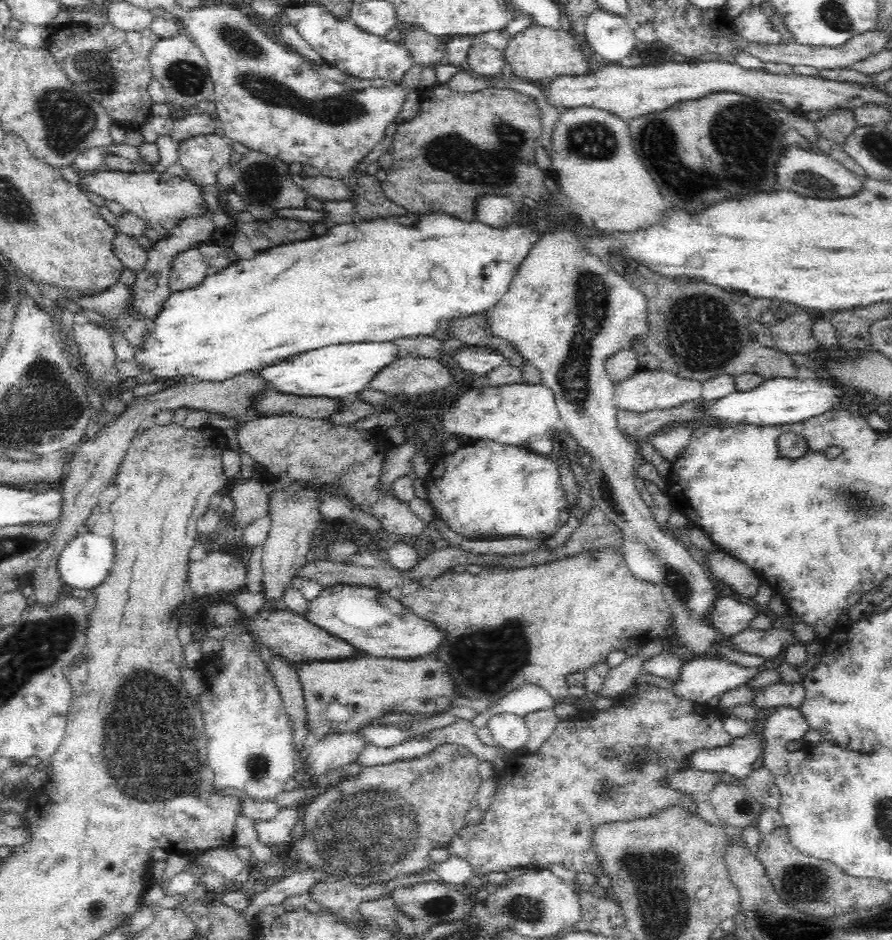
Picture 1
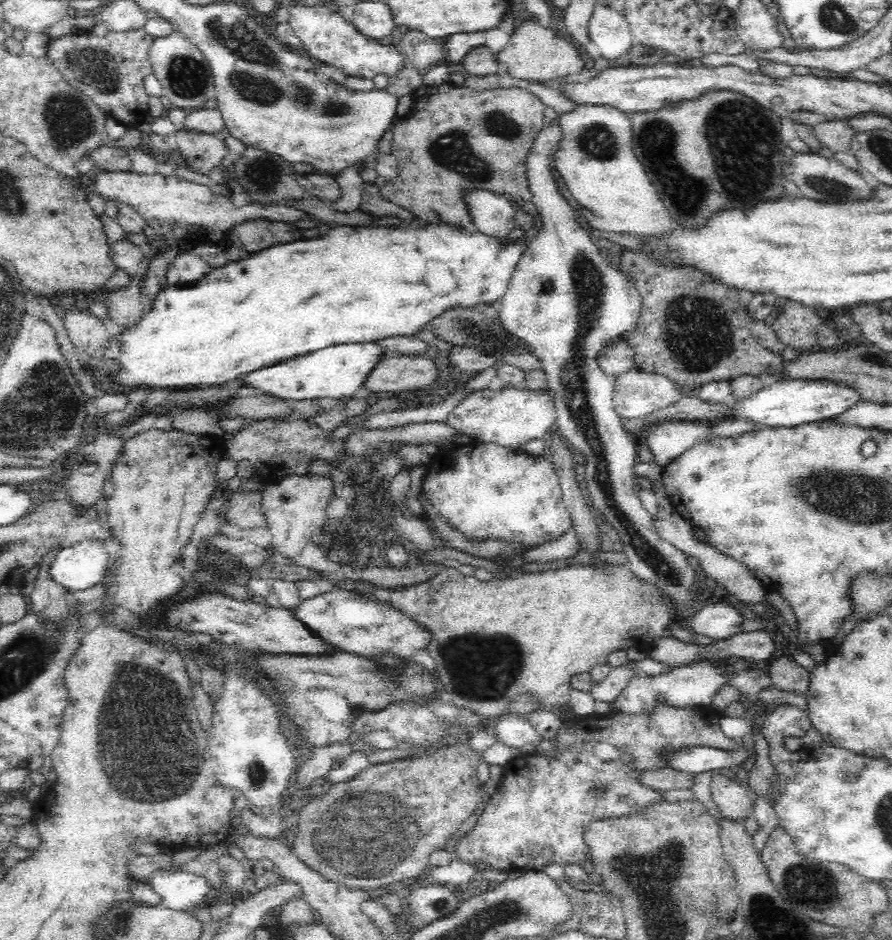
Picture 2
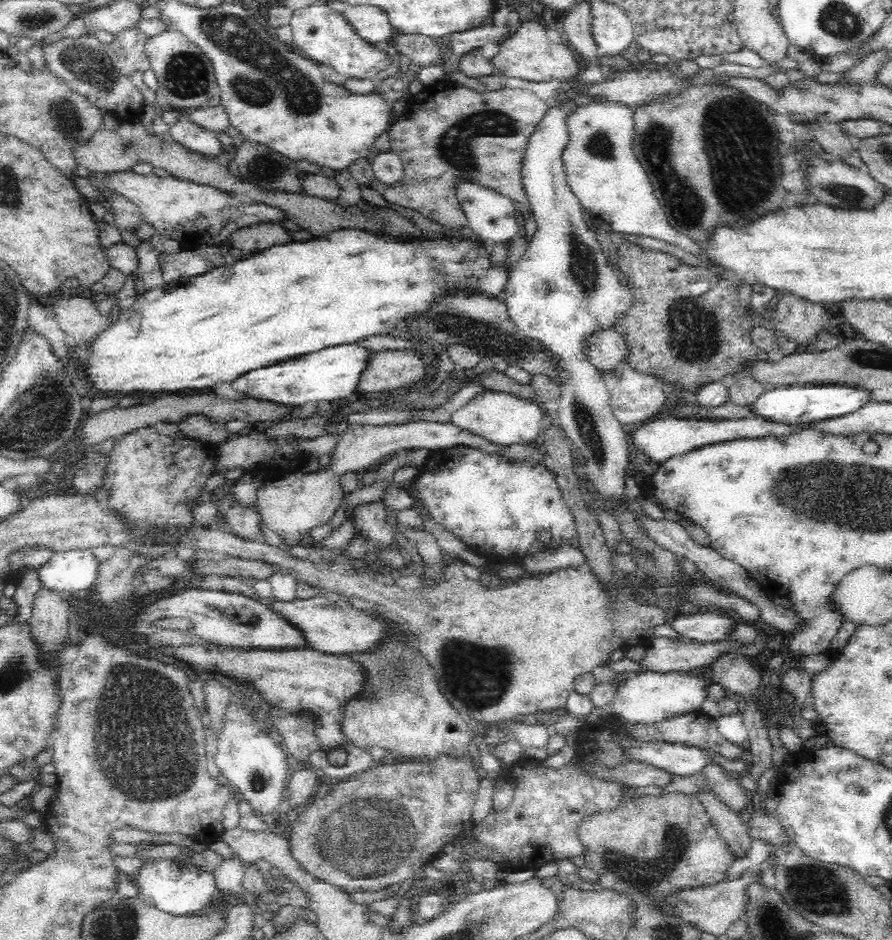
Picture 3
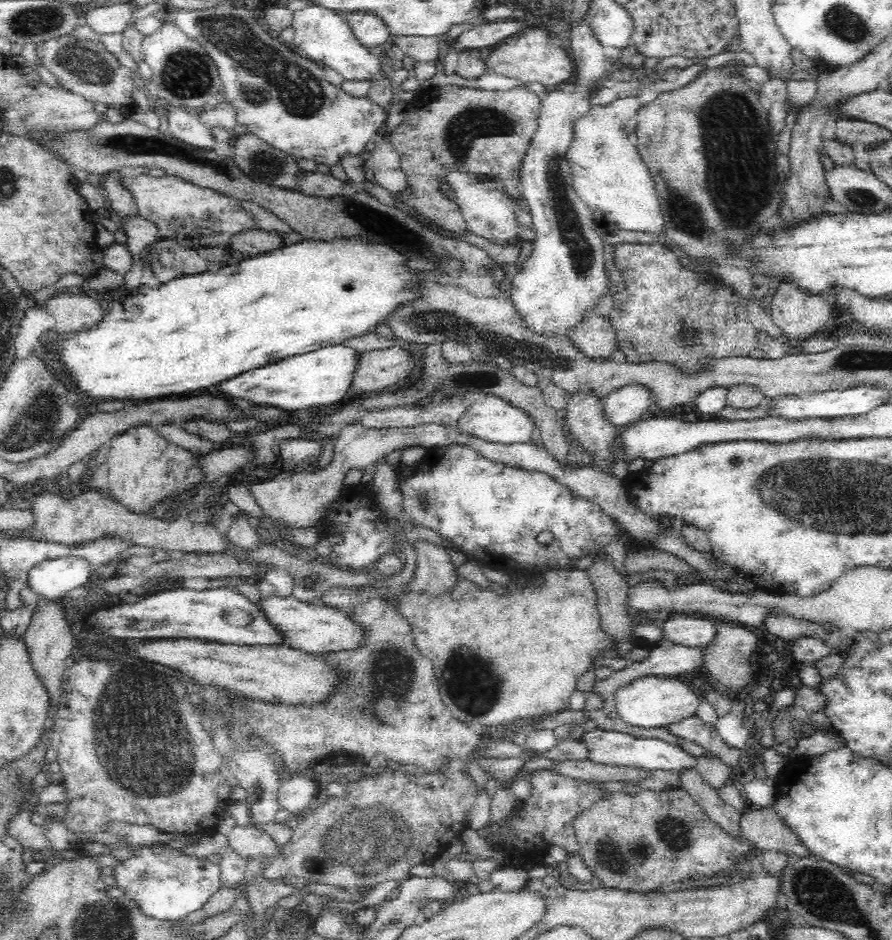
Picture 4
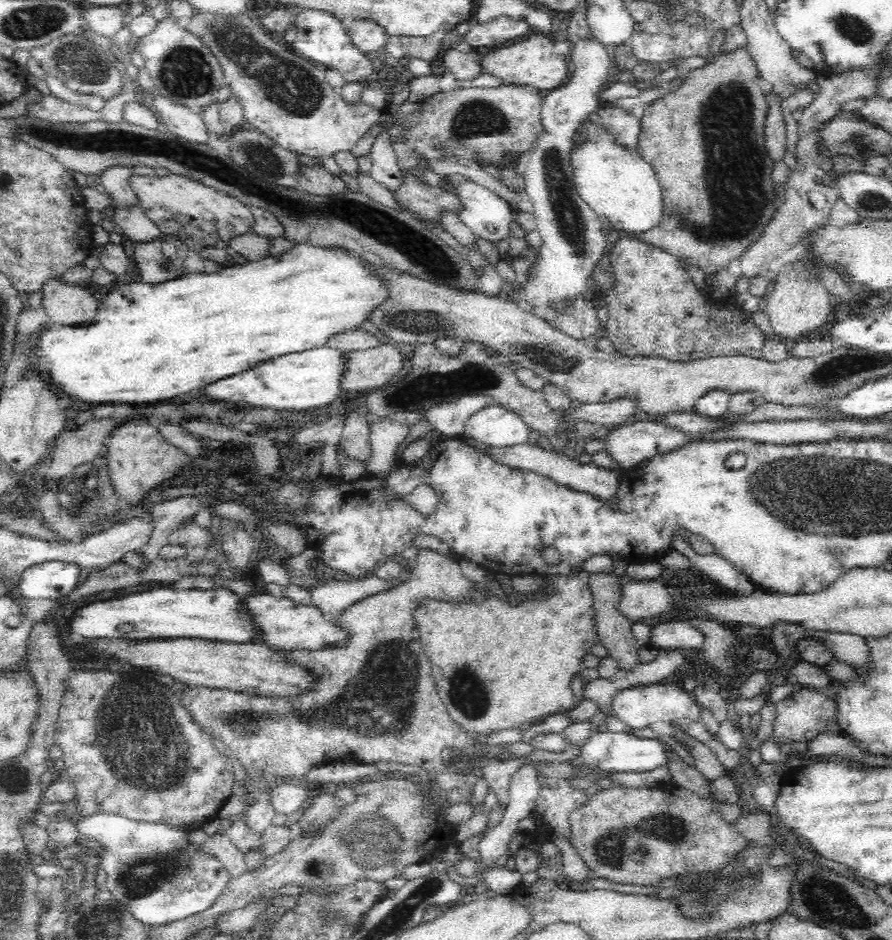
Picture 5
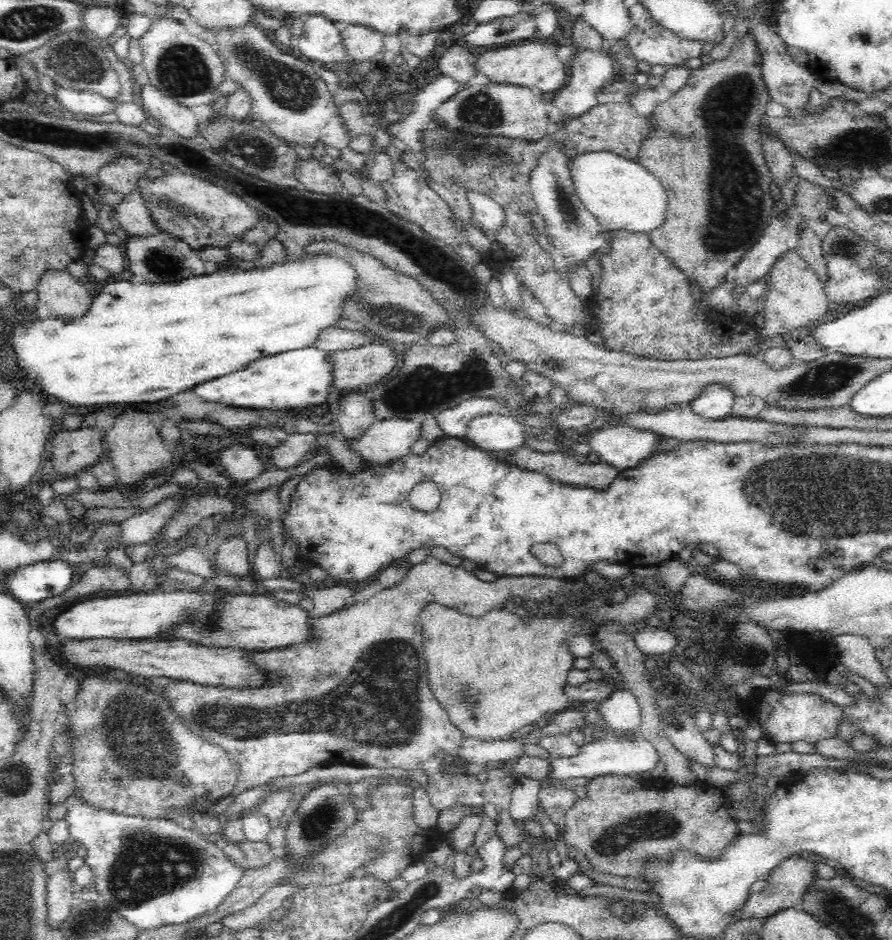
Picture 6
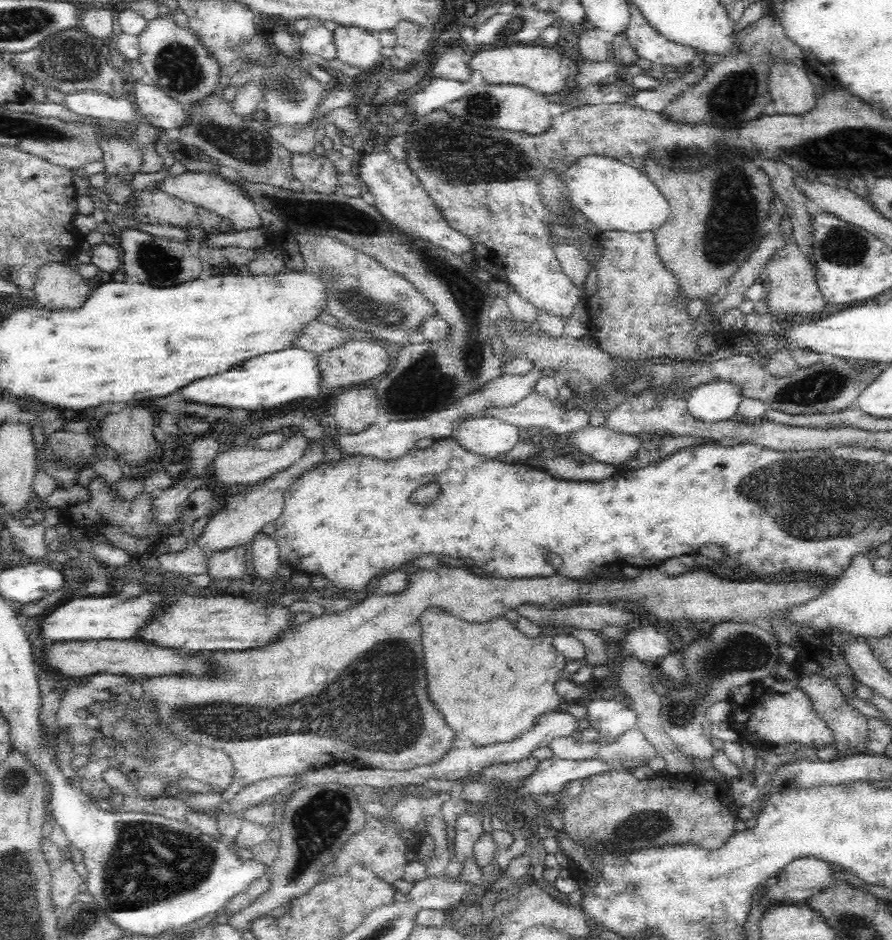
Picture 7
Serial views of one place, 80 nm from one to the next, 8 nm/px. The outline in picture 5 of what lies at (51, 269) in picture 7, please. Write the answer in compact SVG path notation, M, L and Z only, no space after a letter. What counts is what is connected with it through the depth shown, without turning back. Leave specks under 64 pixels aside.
M61 278L42 286L43 308L52 325L82 326L98 314L99 297L84 285L68 284Z

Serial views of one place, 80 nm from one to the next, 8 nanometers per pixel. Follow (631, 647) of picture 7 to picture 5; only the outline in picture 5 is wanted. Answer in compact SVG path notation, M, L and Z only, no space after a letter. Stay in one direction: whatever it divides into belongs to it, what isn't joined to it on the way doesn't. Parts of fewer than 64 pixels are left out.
M667 618L650 628L648 647L652 648L702 648L706 640L704 631L692 621Z

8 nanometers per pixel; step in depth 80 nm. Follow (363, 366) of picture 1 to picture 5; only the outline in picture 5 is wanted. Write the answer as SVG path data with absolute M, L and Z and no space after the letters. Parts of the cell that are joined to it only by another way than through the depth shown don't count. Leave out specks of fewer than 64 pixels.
M324 345L306 352L280 356L258 364L256 368L210 384L202 389L202 395L209 400L224 400L233 404L246 401L252 406L271 410L308 410L328 406L343 391L342 384L348 364L346 354L346 351Z

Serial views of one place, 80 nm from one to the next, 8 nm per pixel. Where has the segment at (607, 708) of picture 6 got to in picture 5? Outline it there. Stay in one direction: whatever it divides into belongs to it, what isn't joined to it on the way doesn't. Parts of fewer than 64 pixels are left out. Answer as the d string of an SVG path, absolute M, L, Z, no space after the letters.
M642 683L616 693L612 700L612 711L616 717L633 730L643 734L650 724L662 722L672 724L681 720L702 721L702 706L696 701L689 687L682 688L676 684Z

